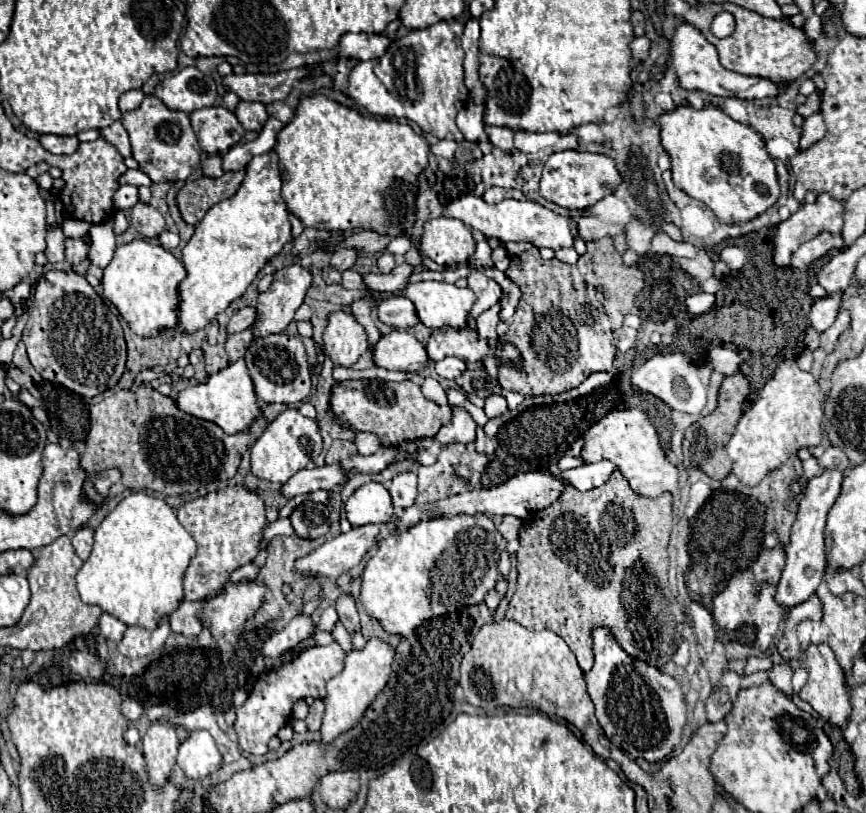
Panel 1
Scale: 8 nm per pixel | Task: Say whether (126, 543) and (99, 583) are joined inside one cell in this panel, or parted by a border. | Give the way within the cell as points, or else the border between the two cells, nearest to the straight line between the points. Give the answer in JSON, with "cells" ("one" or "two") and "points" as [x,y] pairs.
{"cells":"one","points":[[121,562]]}

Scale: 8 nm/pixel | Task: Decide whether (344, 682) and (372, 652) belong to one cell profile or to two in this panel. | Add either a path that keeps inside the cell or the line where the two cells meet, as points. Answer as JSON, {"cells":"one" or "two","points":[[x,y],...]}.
{"cells":"one","points":[[360,670]]}

